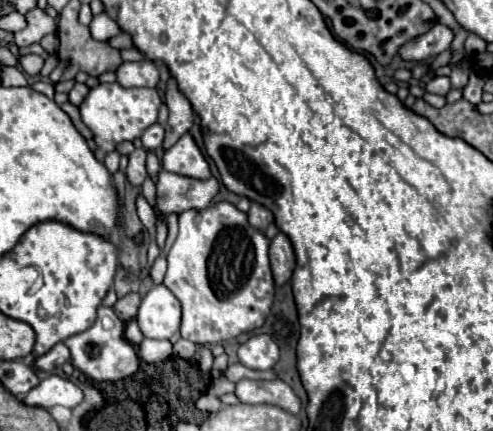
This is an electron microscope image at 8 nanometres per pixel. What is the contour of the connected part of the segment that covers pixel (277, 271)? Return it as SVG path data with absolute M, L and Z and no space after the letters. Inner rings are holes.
M283 233L275 235L275 239L271 241L269 257L271 257L271 271L273 271L275 283L285 285L291 279L295 269L295 253L287 235Z

